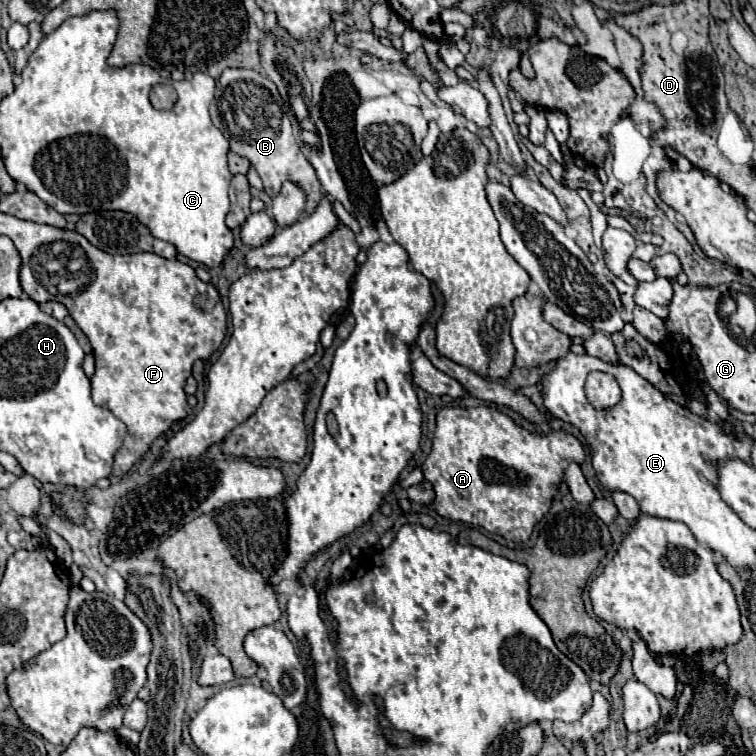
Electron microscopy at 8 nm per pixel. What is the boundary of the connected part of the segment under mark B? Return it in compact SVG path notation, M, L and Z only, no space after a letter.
M229 67L221 73L215 87L215 99L209 107L213 125L225 135L233 153L245 157L263 181L265 193L269 197L277 197L283 183L291 181L305 193L305 213L311 215L319 201L323 199L321 183L315 175L315 169L301 153L301 147L293 135L291 121L285 113L285 103L277 91L277 85L259 71Z

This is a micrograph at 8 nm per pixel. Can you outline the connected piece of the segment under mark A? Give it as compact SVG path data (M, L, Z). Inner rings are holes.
M445 407L437 413L433 447L421 465L421 471L423 479L433 485L435 499L431 501L431 509L435 509L435 513L445 519L479 525L489 533L523 543L531 537L535 523L549 511L557 485L563 479L563 467L567 467L569 461L581 463L583 459L585 451L579 439L573 439L563 431L551 431L541 437L517 427L507 415L491 407Z

